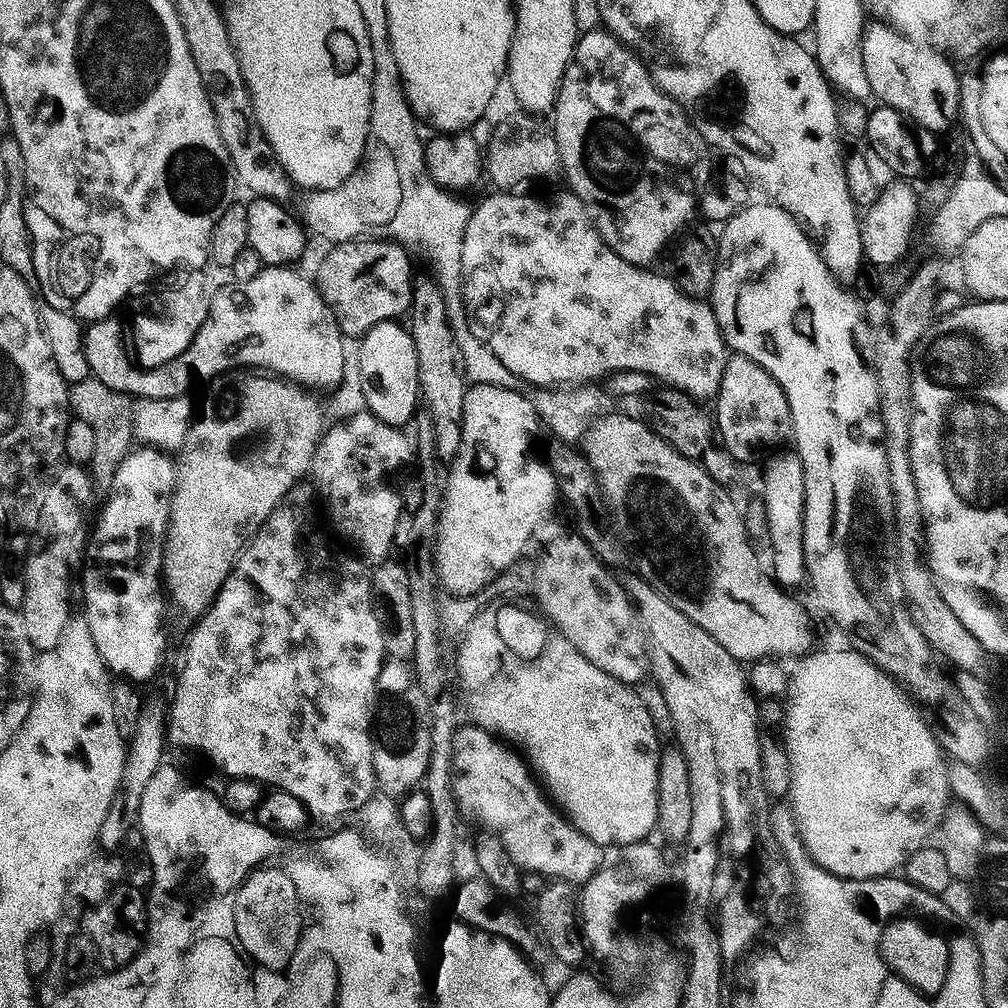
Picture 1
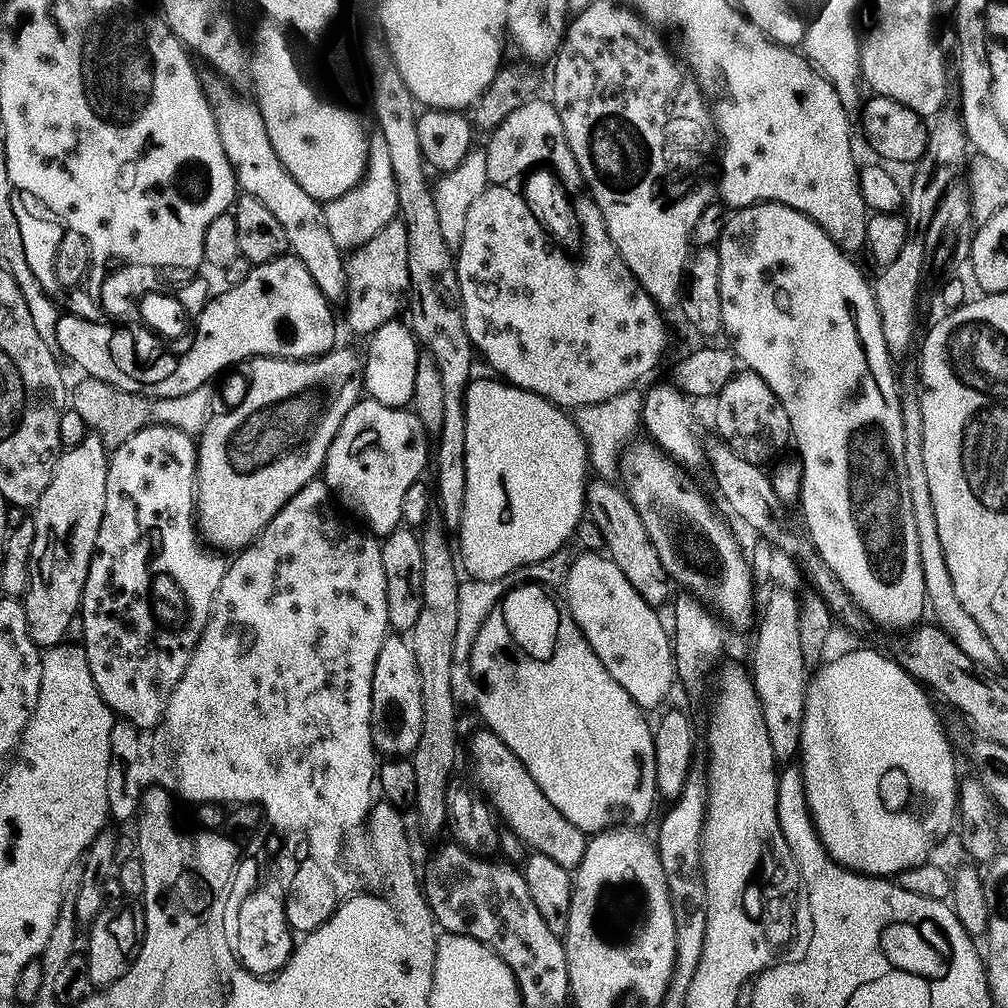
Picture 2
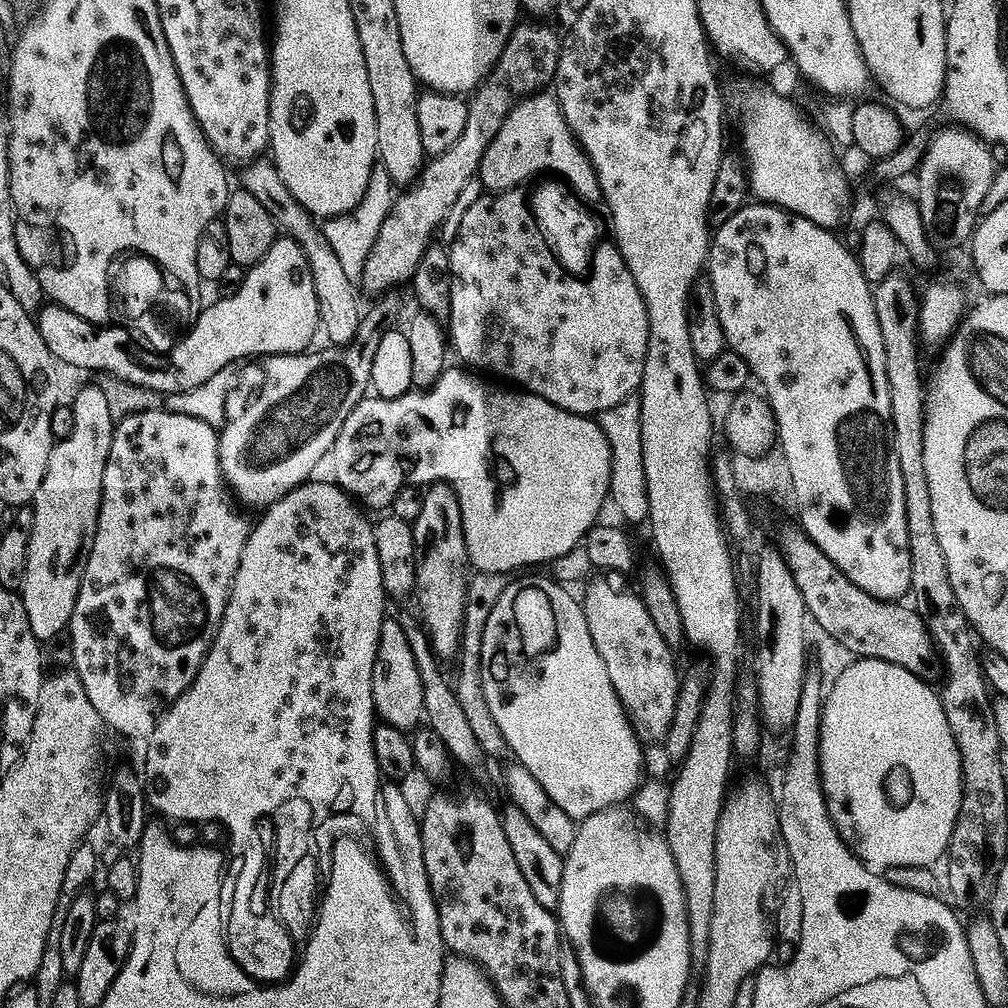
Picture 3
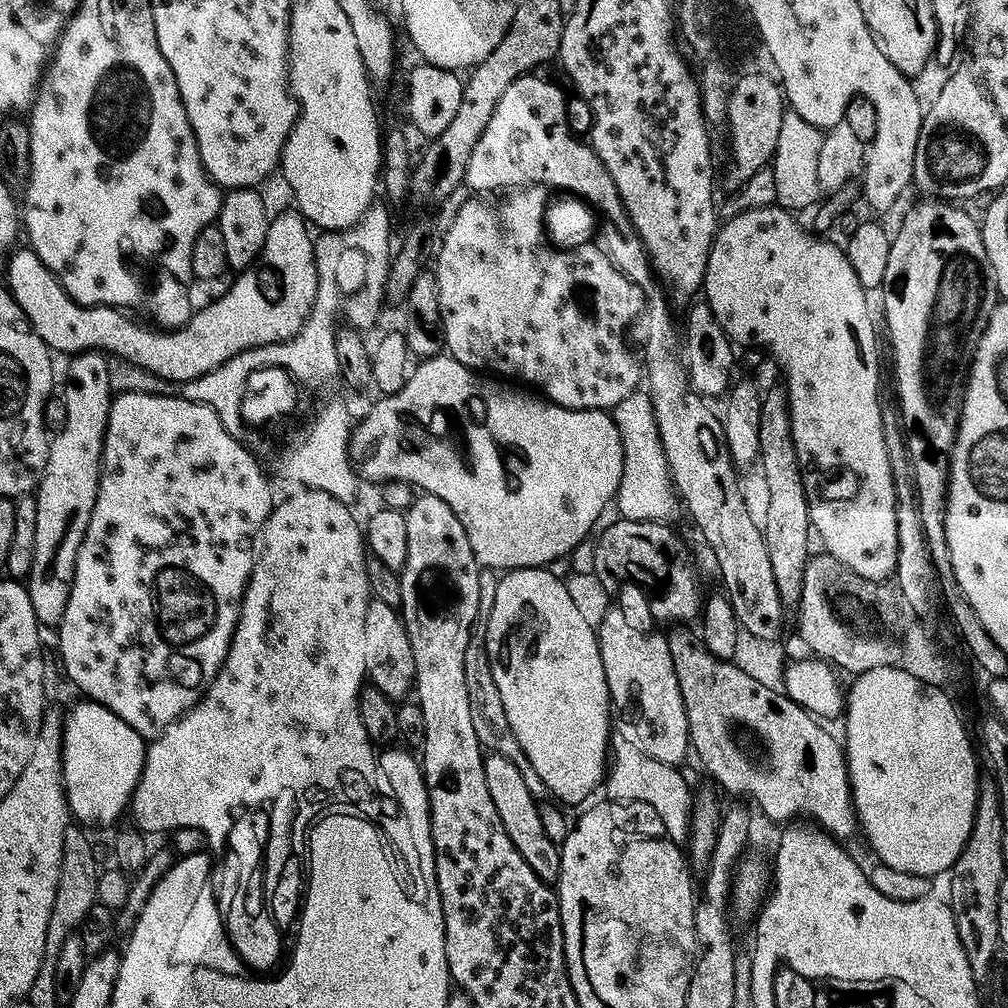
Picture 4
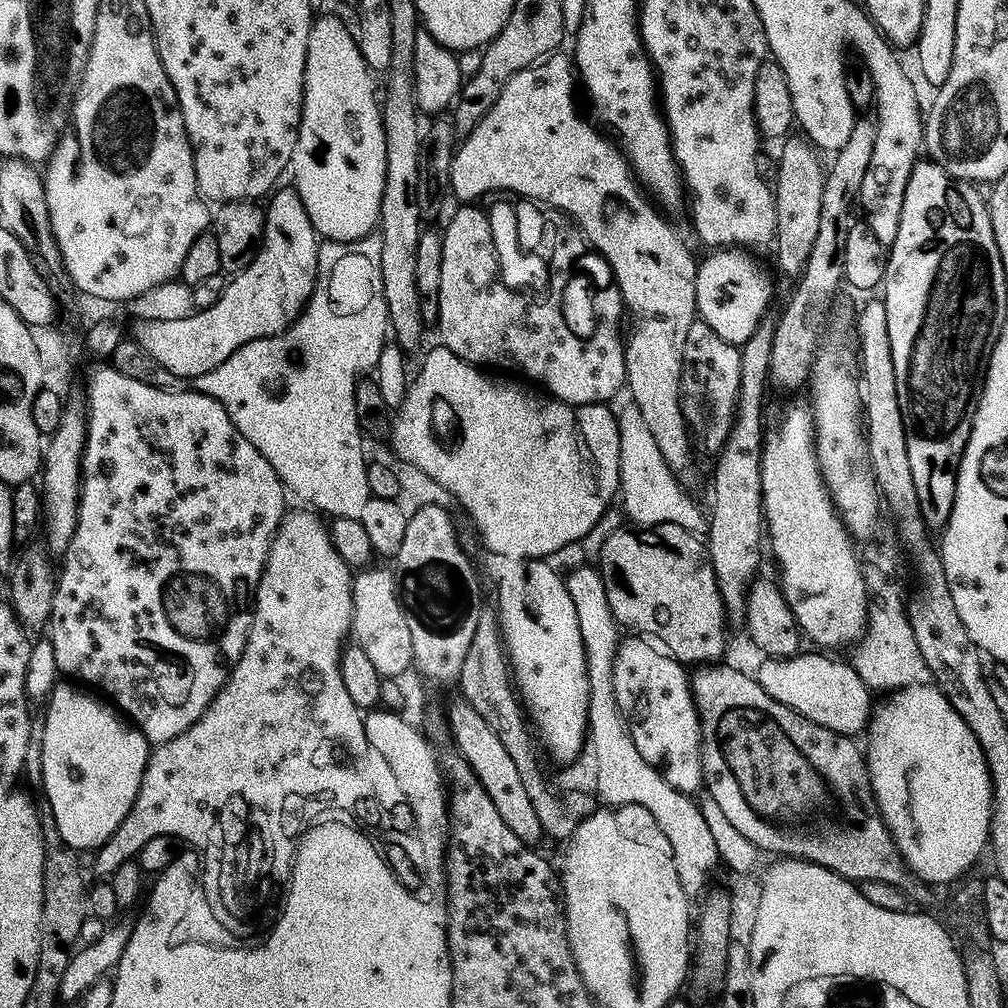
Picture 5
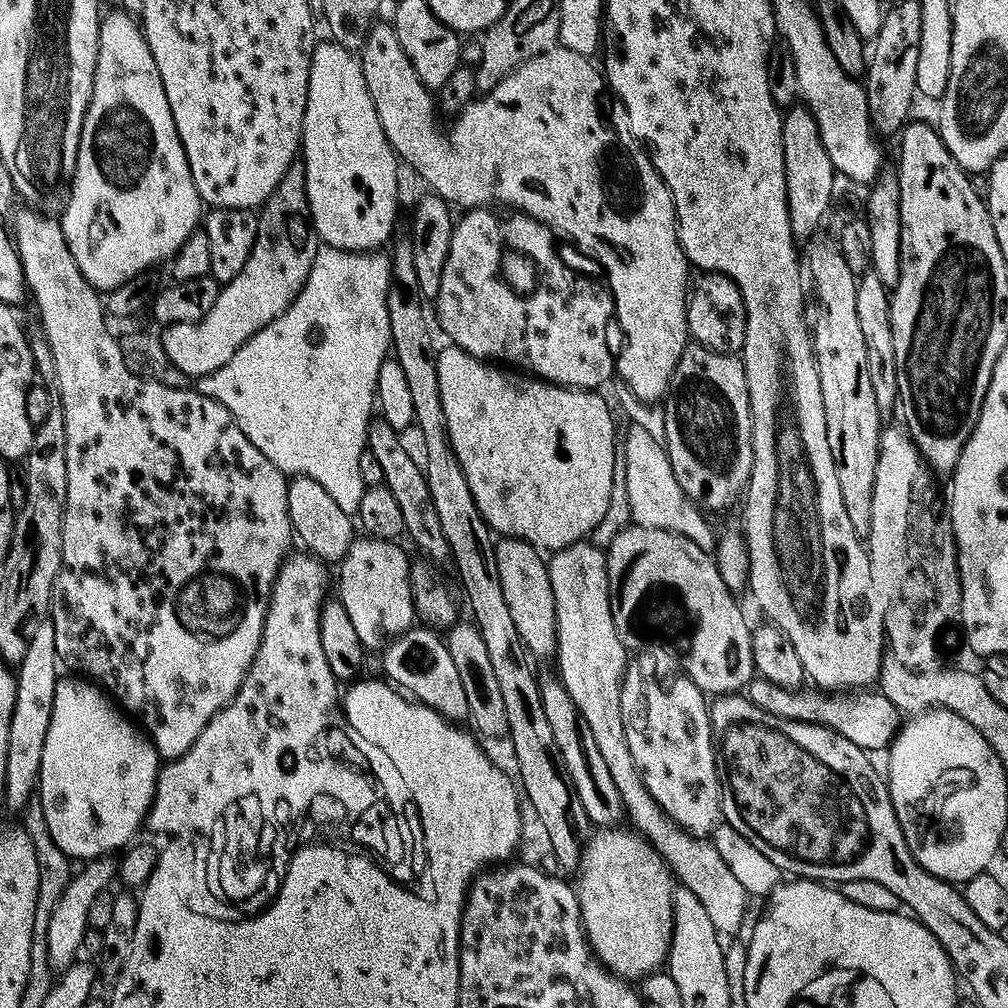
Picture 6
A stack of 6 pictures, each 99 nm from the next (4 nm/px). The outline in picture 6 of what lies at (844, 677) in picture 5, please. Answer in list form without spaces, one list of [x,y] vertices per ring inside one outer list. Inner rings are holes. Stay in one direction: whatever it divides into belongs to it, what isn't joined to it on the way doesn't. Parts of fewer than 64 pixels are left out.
[[[753,678],[748,684],[746,695],[754,706],[774,714],[778,718],[787,720],[800,720],[804,724],[823,724],[832,728],[838,734],[850,738],[854,746],[865,750],[872,748],[887,749],[892,739],[900,731],[902,713],[899,708],[890,702],[879,690],[841,690],[829,694],[824,690],[793,690],[776,686],[774,682]]]

